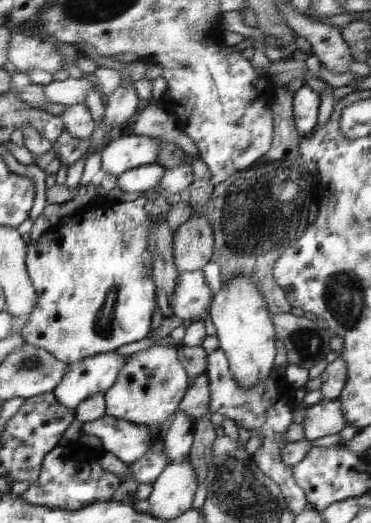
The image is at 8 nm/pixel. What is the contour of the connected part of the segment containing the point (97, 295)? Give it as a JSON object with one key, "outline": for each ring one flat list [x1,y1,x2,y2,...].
{"outline":[[142,195,134,201,121,201,111,207,99,207,97,203,89,206,87,209,80,209,74,217,70,217,66,223,56,223,51,225,50,229,44,233,34,243,30,243,26,249,26,272,28,278,32,281,32,286,36,291,36,305,32,313,29,313,28,321,22,326,21,336,25,339,25,343,46,349,58,361,62,361,68,365,82,361,86,357,94,357,95,354,112,353,120,349,126,343,134,343,140,341,144,337,149,337,152,330,151,319,156,309,156,287,154,279,152,279,152,259,150,259,150,251,148,251,148,232,150,226,154,222,153,216,144,208,147,197]]}

